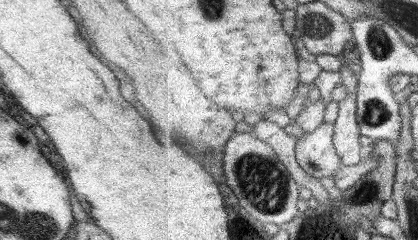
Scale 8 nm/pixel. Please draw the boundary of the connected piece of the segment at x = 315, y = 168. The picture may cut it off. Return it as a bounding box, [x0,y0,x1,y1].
[296,122,344,179]

